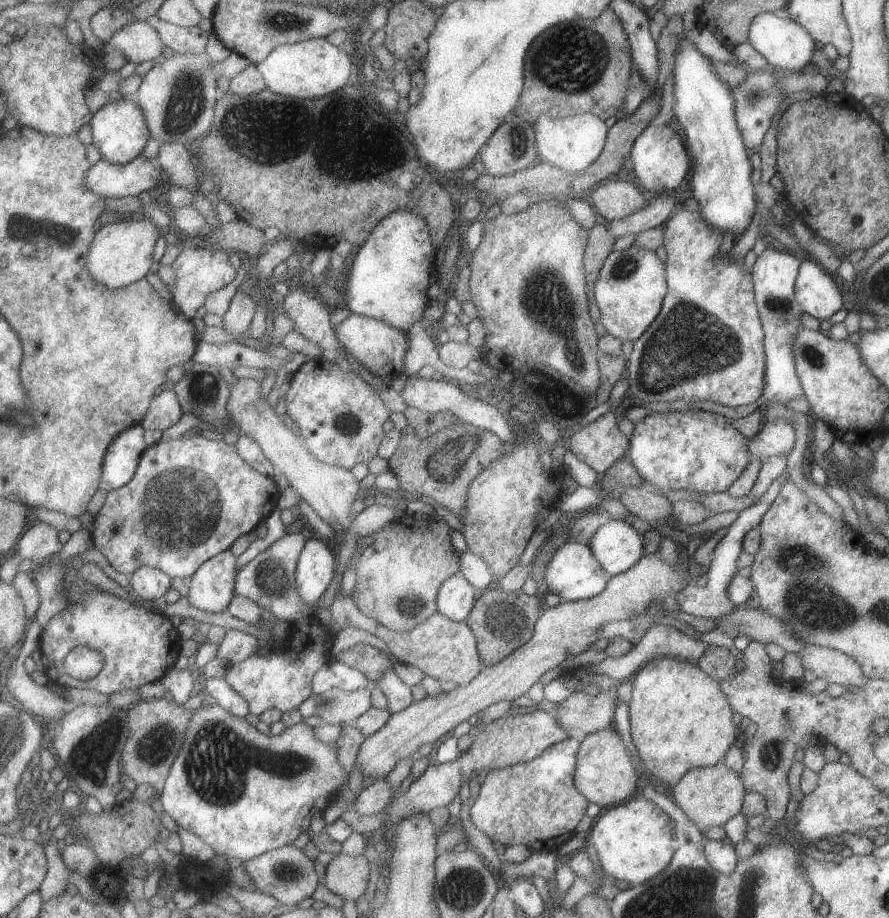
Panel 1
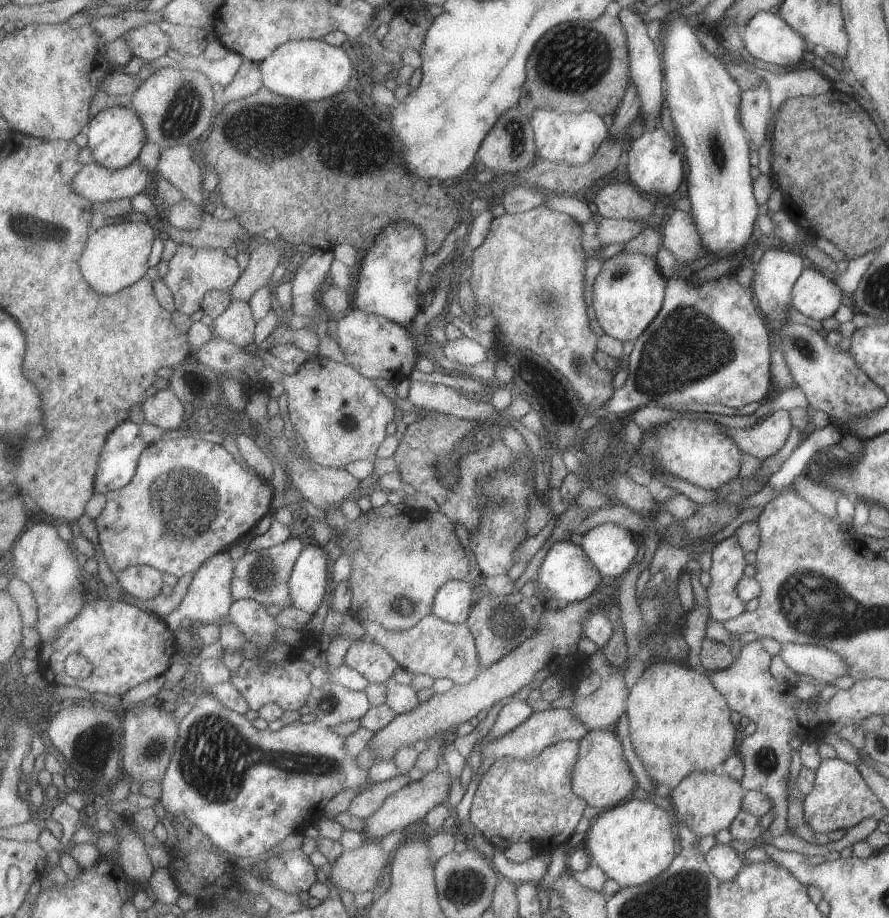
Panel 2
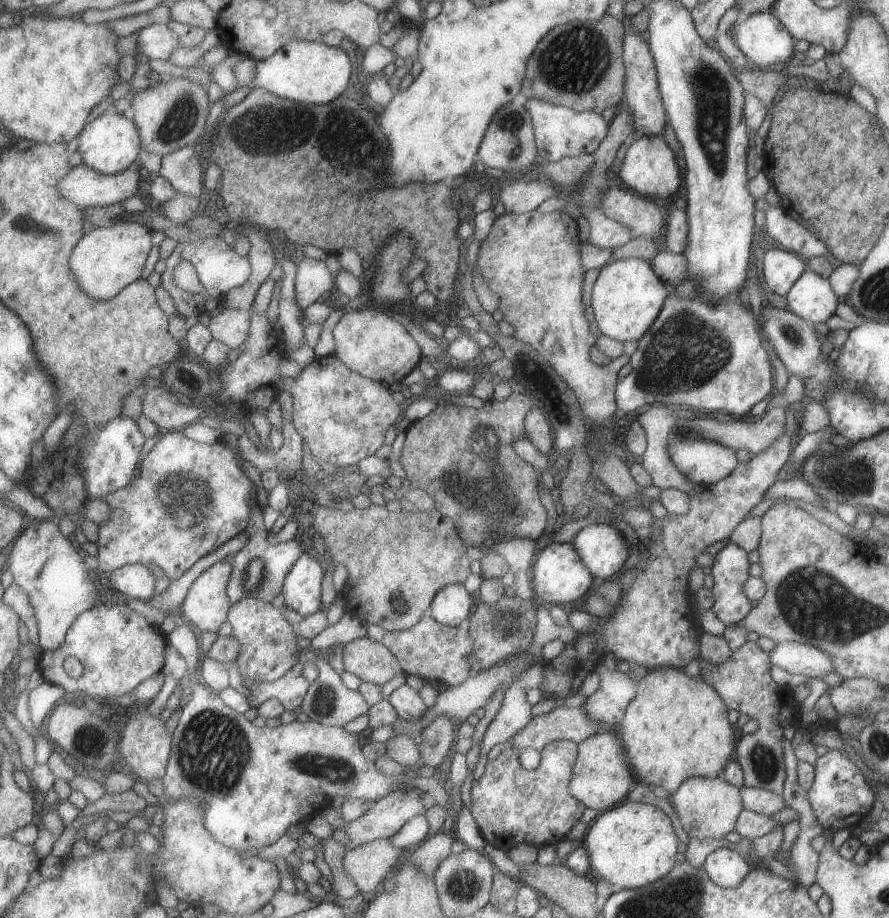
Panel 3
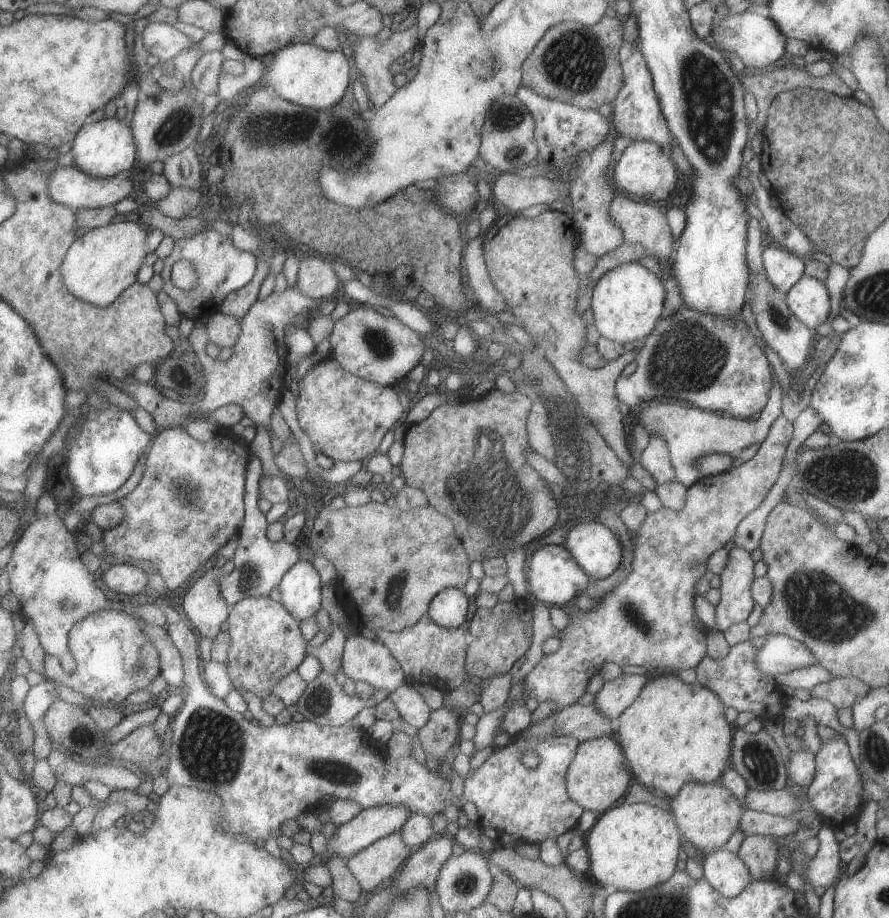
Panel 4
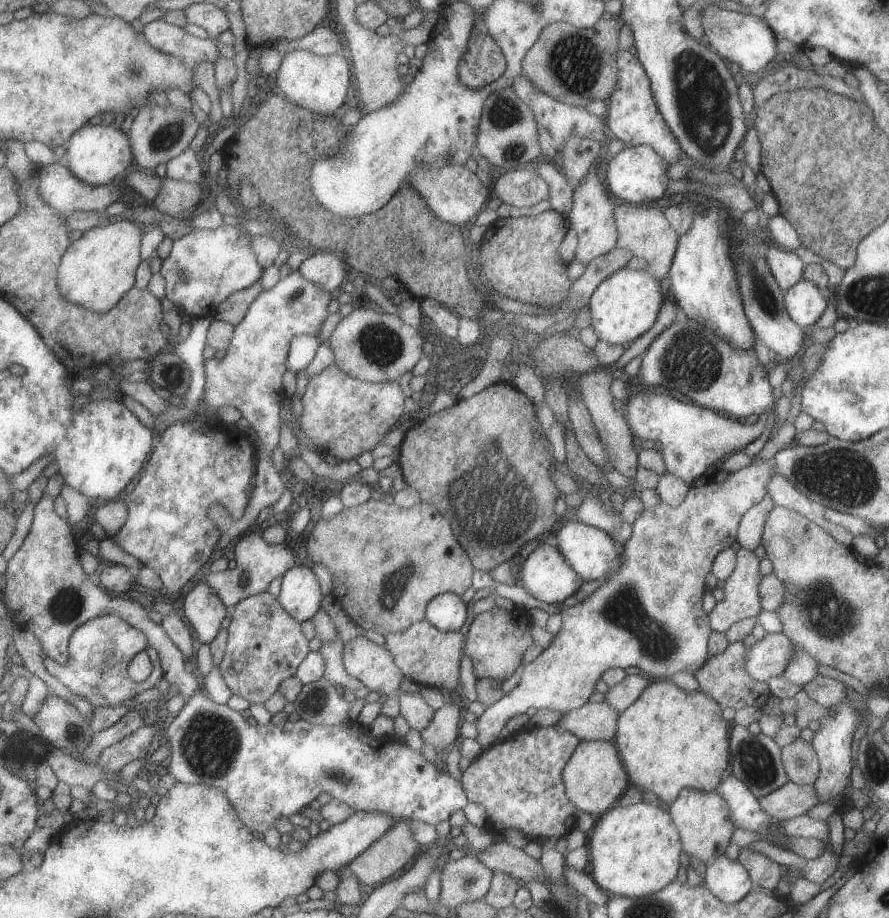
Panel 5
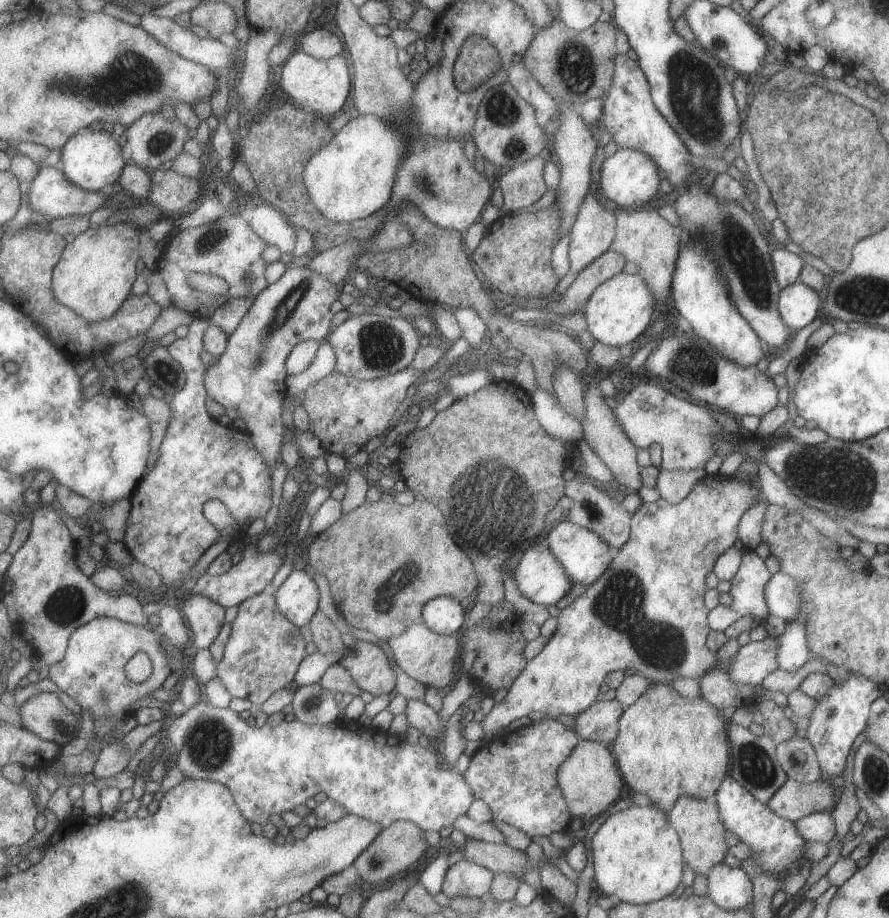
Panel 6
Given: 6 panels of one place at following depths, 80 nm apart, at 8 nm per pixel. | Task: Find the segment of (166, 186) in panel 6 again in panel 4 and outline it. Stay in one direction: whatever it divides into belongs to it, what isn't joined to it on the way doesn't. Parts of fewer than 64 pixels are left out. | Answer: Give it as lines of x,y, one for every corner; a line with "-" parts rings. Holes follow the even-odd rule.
175,186
171,194
156,205
166,216
183,219
192,215
193,210
201,204
201,200
203,200
201,191

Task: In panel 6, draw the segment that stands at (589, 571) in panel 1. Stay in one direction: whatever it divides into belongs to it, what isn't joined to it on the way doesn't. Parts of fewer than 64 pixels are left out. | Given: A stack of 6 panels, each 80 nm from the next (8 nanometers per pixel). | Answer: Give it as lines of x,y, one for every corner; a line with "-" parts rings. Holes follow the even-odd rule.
545,543
529,546
512,571
521,595
546,608
563,598
572,586
562,564

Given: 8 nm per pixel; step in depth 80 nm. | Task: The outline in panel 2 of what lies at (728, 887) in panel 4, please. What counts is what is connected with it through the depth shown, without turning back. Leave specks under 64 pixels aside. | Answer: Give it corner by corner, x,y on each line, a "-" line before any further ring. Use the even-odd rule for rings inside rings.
716,842
704,853
704,859
718,881
730,881
744,863
740,854
728,843

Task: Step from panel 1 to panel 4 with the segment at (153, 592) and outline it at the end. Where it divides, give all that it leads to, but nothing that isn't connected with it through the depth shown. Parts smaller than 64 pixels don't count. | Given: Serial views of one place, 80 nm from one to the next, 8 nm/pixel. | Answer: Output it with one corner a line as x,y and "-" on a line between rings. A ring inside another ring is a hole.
129,563
110,567
102,577
101,583
115,593
124,593
125,595
147,593
153,595
148,590
149,575
147,572
139,566
133,566

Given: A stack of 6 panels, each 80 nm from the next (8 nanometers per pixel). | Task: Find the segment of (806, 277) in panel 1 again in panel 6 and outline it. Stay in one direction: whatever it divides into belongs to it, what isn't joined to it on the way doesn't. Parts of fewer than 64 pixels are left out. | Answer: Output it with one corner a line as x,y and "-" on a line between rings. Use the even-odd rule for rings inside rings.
794,283
777,294
777,312
792,333
804,328
821,314
821,295
805,284

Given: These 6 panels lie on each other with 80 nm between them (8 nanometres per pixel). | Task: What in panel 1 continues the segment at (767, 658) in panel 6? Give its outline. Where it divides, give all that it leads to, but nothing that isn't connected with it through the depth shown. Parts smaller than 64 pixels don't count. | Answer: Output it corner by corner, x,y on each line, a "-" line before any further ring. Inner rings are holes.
813,645
798,651
797,654
803,669
811,670
816,678
822,678
828,683
861,688
869,680
864,677
857,662
838,650

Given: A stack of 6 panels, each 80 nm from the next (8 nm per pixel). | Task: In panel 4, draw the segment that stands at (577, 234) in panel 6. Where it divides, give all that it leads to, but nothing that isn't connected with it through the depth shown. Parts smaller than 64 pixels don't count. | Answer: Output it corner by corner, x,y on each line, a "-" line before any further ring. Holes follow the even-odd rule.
612,132
599,143
587,156
586,164
576,171
572,177
571,190
569,190
569,200
573,209
571,217
574,228
579,232
579,245
592,256
600,257
602,254
617,248
623,243
621,229
609,216
609,205
613,198
615,188
609,186
605,178
605,170
612,159
613,141
617,138

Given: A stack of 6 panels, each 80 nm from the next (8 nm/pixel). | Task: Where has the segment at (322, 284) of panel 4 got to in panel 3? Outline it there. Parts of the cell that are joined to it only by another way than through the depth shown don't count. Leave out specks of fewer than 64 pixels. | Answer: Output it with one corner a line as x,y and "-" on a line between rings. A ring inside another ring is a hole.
303,260
296,280
296,297
302,310
309,308
313,302
323,301
333,286
336,286
335,273
323,260

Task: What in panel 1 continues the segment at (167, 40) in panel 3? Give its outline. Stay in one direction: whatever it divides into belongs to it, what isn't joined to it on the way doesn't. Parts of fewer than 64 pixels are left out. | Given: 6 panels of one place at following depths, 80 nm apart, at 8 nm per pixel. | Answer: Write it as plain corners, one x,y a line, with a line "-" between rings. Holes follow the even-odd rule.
146,20
133,21
120,28
110,38
109,45
118,49
126,62
136,65
147,60
159,60
161,50
166,46
159,32

